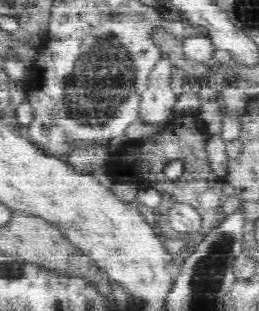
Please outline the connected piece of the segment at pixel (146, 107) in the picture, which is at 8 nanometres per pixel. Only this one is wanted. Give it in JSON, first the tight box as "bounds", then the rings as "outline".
{"bounds":[138,57,176,128],"outline":[[[162,57],[149,76],[148,88],[141,94],[138,118],[146,128],[165,127],[174,120],[176,94],[170,89],[172,64]]]}

